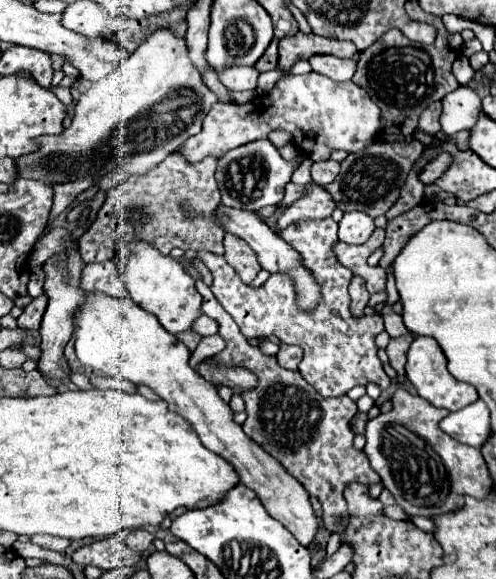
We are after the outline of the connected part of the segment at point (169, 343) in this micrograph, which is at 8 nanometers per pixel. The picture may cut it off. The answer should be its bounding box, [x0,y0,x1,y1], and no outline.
[75,293,319,547]

